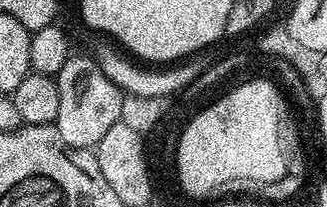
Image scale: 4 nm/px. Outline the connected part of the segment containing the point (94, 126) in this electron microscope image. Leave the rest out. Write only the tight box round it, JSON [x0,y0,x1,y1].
[54,55,124,150]

